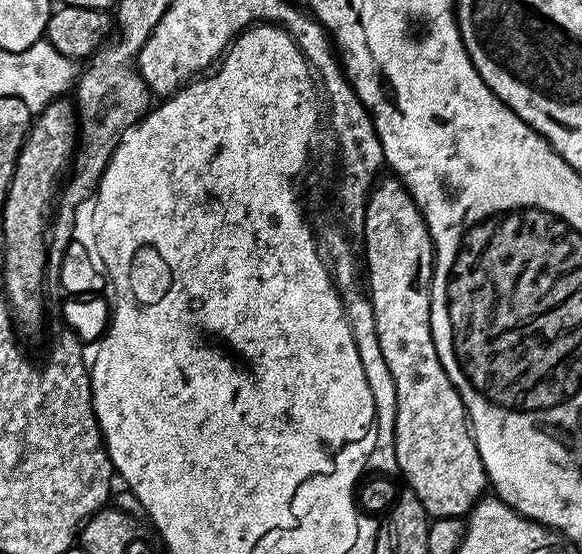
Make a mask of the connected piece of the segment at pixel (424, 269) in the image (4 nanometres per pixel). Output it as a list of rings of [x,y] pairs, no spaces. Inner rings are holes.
[[[380,180],[370,190],[361,216],[364,241],[361,249],[365,254],[365,281],[369,286],[369,298],[376,320],[377,340],[381,343],[381,352],[397,391],[395,447],[398,472],[403,473],[407,480],[406,488],[415,493],[417,499],[421,499],[428,518],[466,518],[475,502],[488,492],[487,472],[481,463],[481,455],[477,451],[477,443],[467,419],[467,409],[461,403],[461,395],[457,387],[449,383],[449,375],[445,375],[445,367],[441,367],[441,359],[437,359],[437,347],[433,347],[429,311],[435,245],[431,242],[423,212],[407,194],[403,182],[390,180]]]

